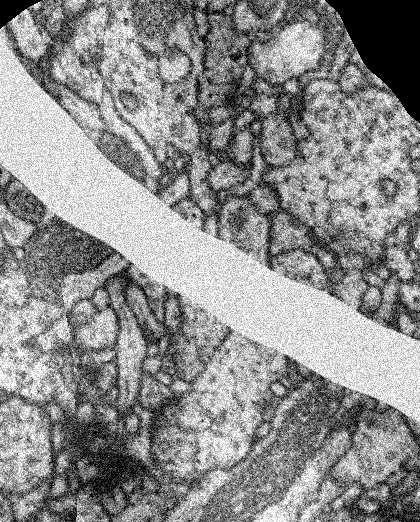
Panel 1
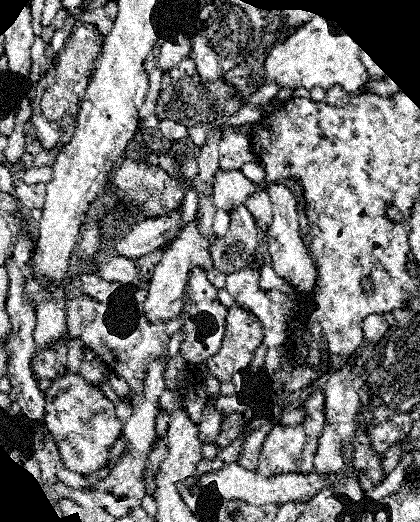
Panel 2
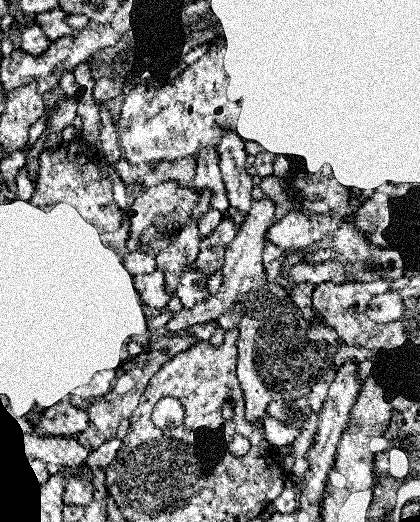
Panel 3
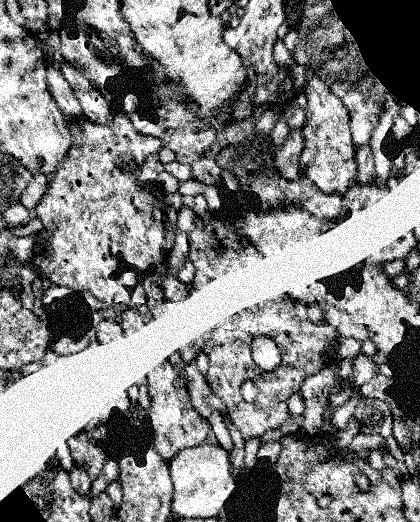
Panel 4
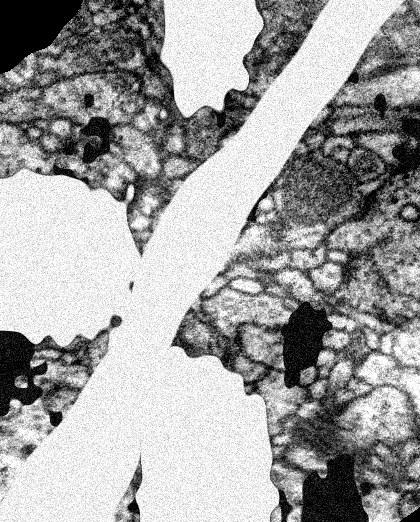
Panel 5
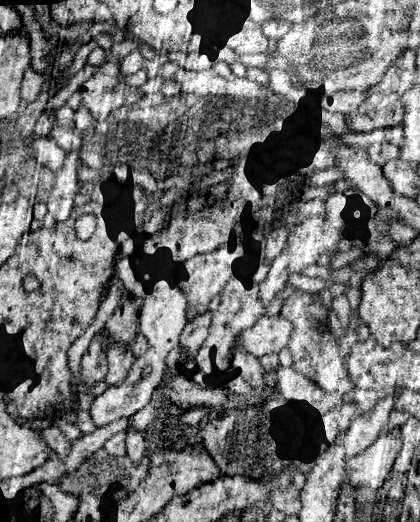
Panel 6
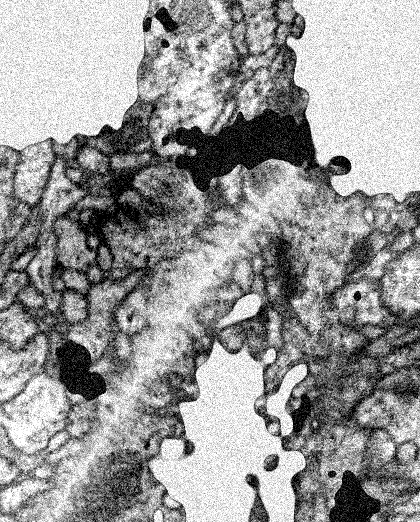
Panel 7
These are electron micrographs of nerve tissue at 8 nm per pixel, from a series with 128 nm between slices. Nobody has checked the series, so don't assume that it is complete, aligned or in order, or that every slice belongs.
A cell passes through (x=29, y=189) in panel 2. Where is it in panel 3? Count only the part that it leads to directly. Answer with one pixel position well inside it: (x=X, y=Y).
(x=317, y=399)

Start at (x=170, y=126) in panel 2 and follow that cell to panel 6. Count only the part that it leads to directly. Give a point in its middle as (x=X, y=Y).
(x=137, y=447)

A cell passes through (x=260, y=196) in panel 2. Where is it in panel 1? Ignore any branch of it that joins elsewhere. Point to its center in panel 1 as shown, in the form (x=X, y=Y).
(x=287, y=234)

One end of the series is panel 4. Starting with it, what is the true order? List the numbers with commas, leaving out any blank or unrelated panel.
4, 7, 5, 3, 1, 6, 2

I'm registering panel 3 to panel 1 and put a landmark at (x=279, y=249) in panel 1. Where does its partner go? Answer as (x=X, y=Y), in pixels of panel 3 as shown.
(x=146, y=182)

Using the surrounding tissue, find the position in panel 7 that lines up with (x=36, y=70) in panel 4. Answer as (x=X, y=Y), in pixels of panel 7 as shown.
(x=220, y=85)

